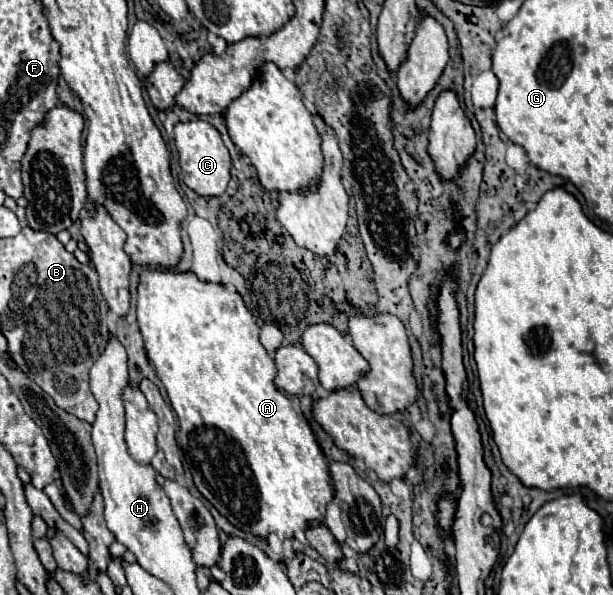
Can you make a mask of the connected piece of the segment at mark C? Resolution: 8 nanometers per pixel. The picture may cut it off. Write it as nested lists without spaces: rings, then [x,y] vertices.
[[[194,119],[194,121],[186,121],[186,123],[180,121],[174,127],[174,141],[176,141],[178,155],[180,155],[184,183],[202,197],[222,195],[230,181],[232,161],[230,161],[230,153],[224,147],[216,127],[204,119]]]

